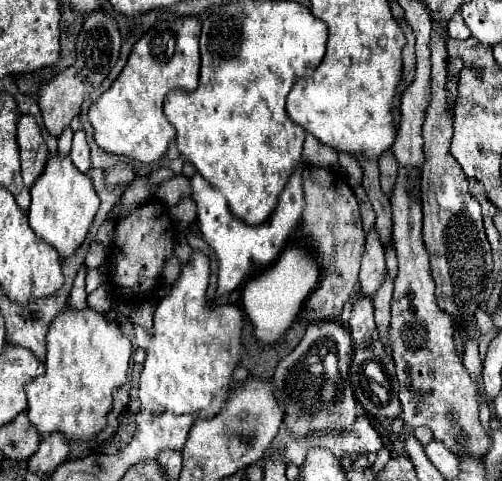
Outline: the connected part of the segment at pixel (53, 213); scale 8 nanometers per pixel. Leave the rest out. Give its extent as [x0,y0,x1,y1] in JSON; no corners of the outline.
[28,156,100,258]

